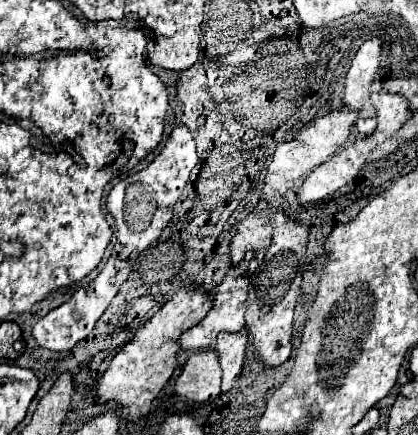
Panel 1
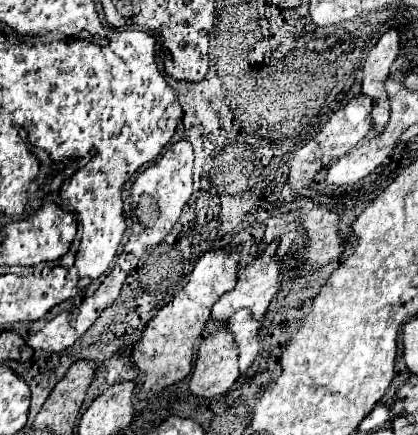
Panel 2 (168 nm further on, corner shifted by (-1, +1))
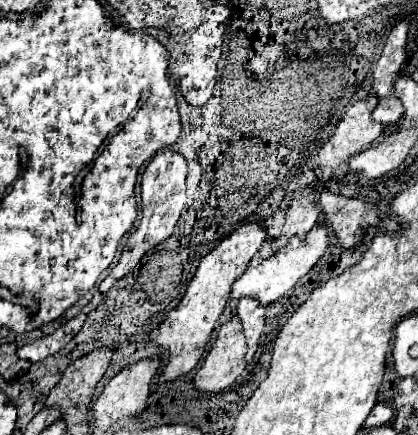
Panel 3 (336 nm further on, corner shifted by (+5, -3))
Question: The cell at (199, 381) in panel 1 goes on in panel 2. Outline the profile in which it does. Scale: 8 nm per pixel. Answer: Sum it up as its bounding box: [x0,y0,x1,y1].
[188,330,238,398]

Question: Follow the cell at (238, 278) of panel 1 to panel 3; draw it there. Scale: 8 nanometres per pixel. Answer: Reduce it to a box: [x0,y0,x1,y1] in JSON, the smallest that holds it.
[232,222,332,306]

